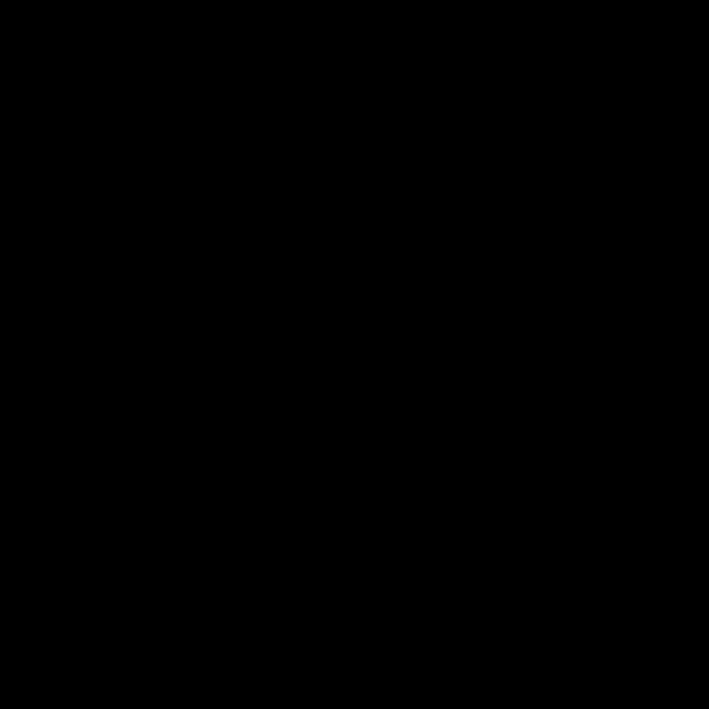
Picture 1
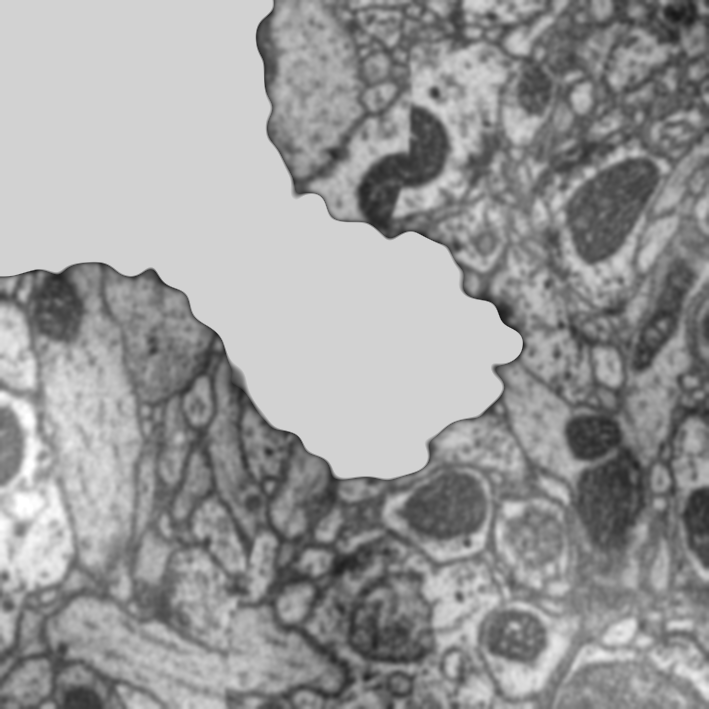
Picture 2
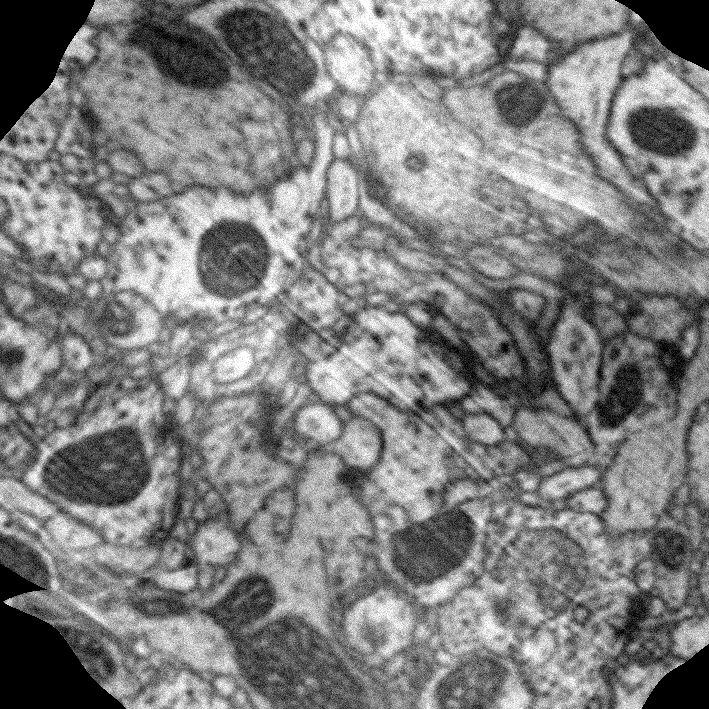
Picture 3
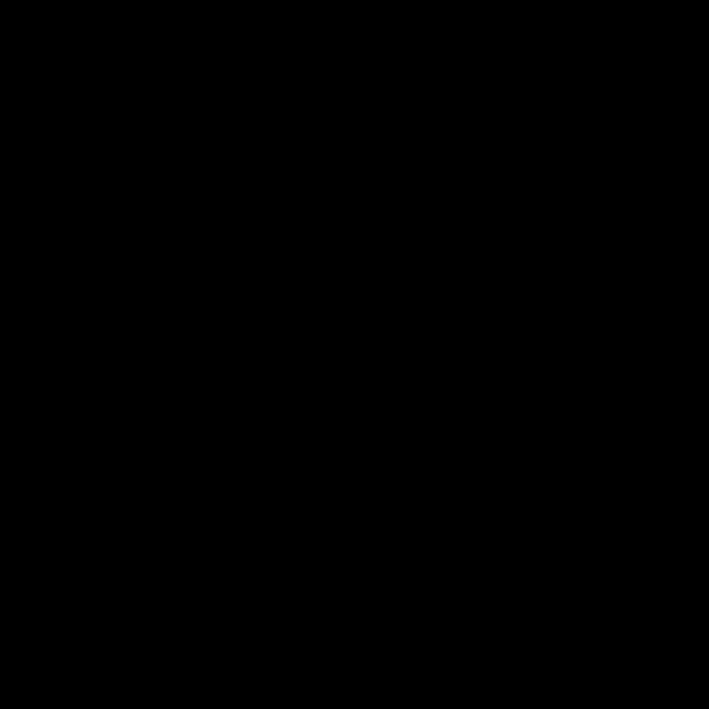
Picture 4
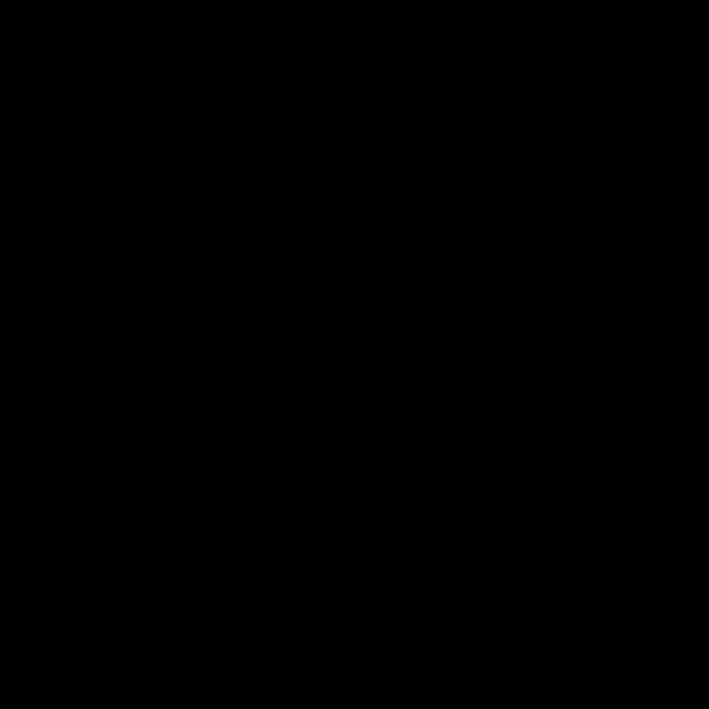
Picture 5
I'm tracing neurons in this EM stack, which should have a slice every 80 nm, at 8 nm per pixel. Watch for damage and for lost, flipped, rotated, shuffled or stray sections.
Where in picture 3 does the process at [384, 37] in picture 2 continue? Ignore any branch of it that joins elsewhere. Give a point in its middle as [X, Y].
[76, 141]

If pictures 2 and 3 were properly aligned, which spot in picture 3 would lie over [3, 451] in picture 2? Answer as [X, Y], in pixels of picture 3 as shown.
[650, 140]

